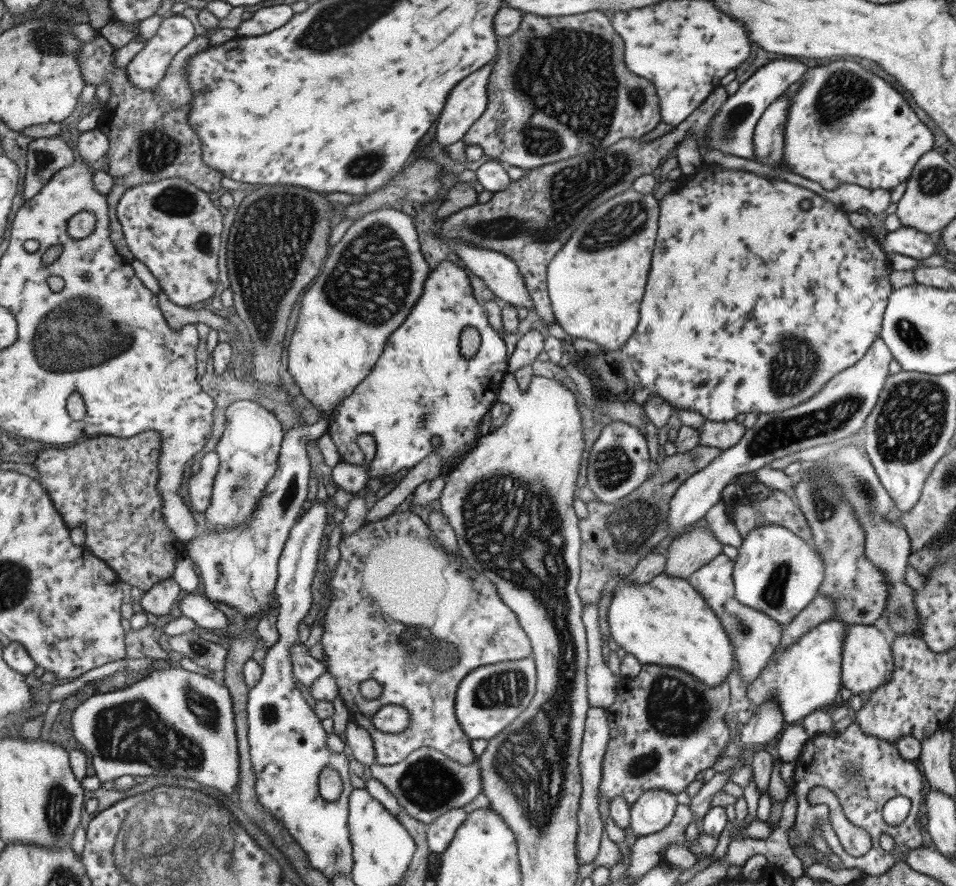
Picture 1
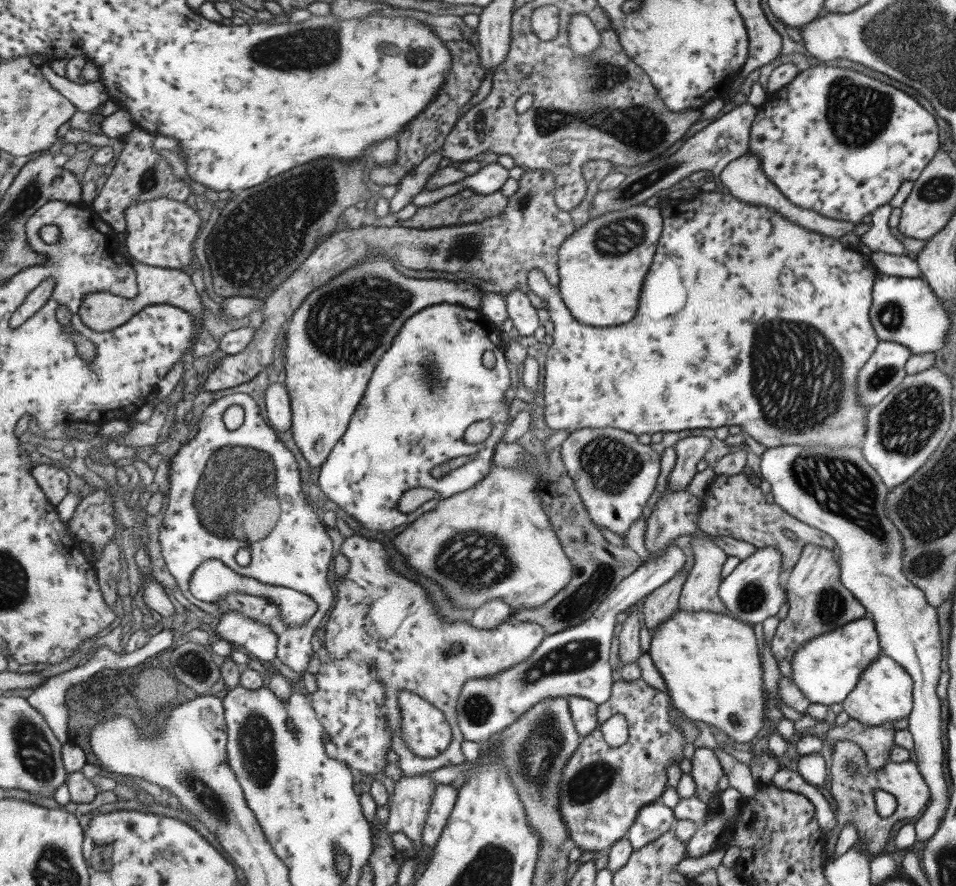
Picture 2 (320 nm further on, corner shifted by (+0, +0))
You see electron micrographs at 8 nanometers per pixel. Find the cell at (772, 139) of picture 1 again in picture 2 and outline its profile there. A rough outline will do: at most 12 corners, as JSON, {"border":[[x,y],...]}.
{"border":[[747,151],[717,176],[739,202],[838,240],[851,222],[791,204]]}

